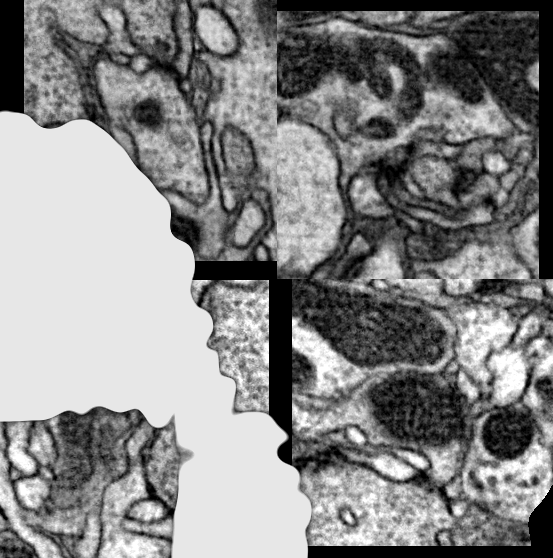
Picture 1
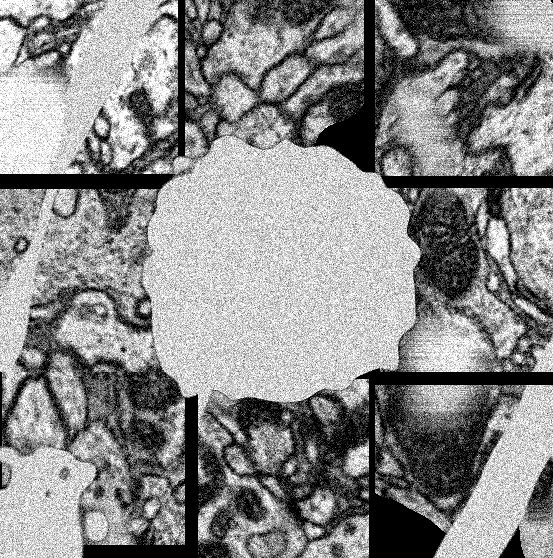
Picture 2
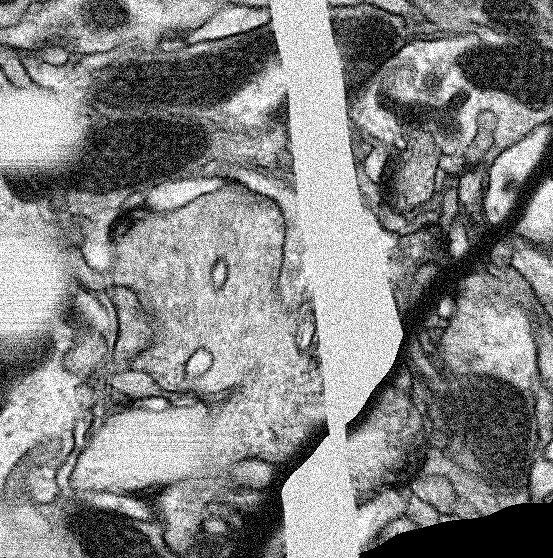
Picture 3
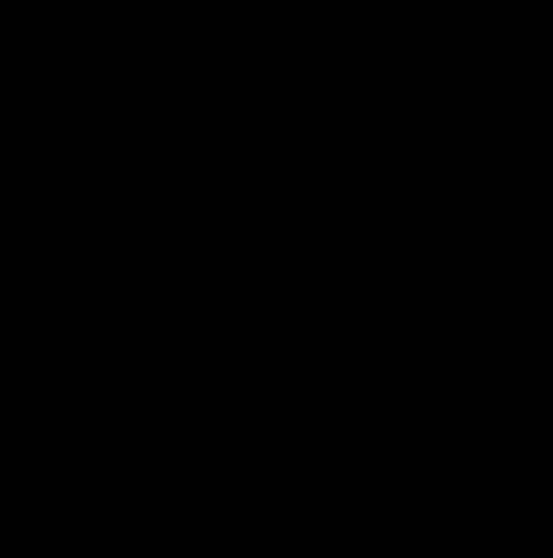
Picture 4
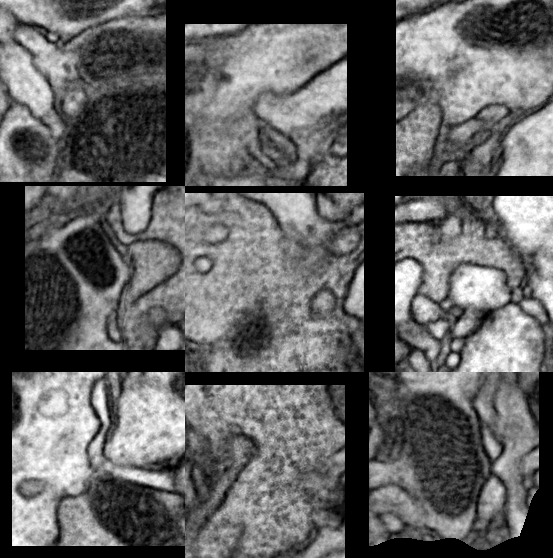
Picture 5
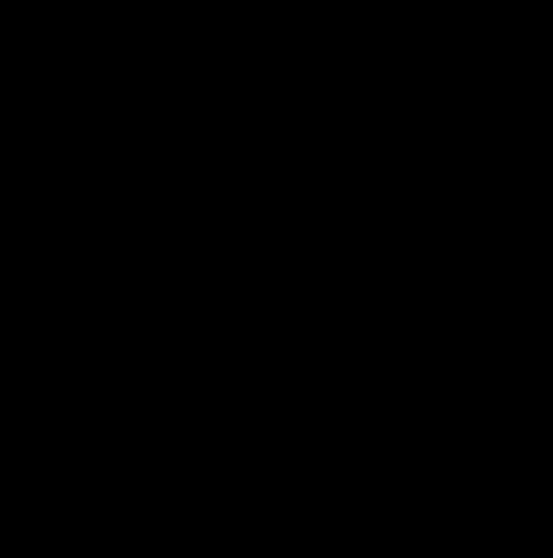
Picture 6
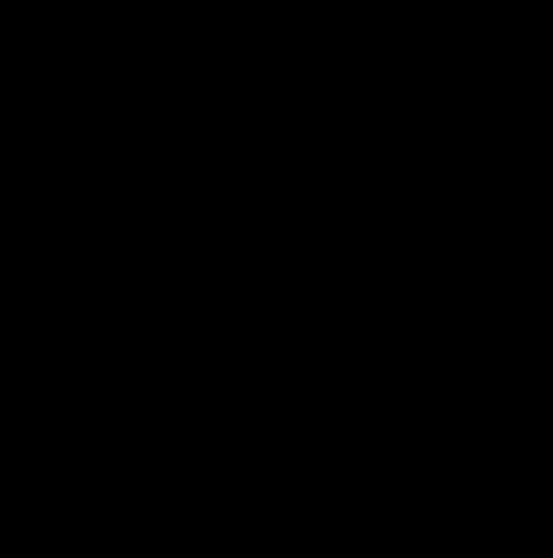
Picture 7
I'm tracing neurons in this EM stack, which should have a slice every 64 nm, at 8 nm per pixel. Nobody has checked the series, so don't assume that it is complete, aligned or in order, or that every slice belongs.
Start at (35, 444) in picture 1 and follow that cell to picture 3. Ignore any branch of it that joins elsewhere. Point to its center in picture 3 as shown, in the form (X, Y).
(545, 408)

